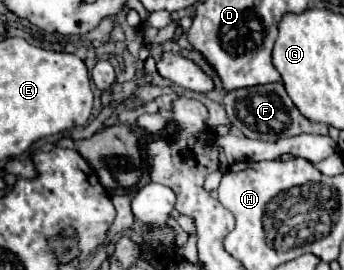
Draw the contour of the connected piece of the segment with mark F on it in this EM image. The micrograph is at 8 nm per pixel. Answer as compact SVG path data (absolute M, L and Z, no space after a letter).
M272 82L264 86L254 86L254 88L242 88L242 90L232 90L224 98L224 106L228 112L228 118L234 124L242 122L242 132L248 138L262 138L262 140L278 140L286 136L296 136L302 132L308 134L328 134L326 124L310 122L300 114L300 110L292 104L290 96L284 90L282 82Z

